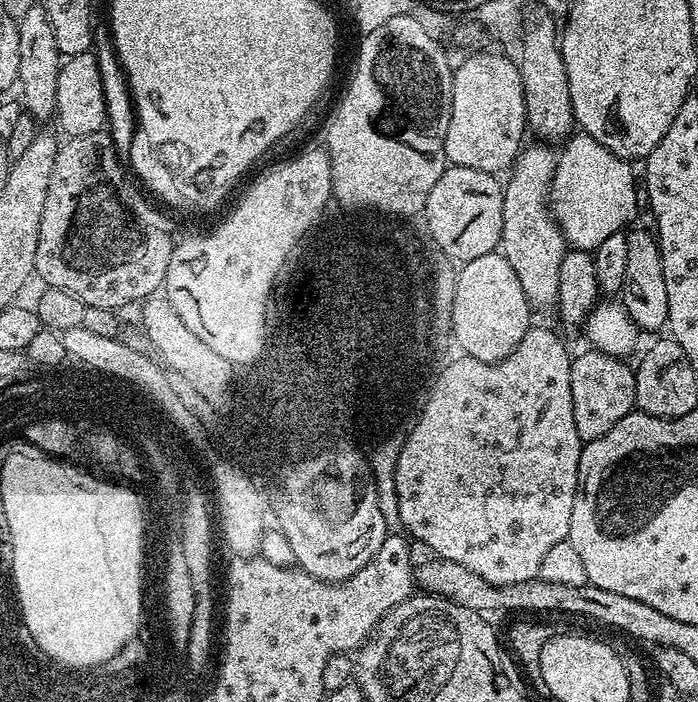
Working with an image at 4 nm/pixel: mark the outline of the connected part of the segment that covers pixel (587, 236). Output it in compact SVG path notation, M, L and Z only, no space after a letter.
M579 134L580 136L573 135L571 139L567 141L568 145L564 148L564 153L561 151L558 156L558 163L556 166L556 173L552 179L550 185L550 207L552 209L552 215L556 217L557 224L560 225L560 229L564 231L564 239L573 249L576 250L594 250L602 242L606 242L606 238L610 238L610 234L621 231L625 226L624 223L631 218L636 212L636 184L638 188L638 180L632 177L633 165L629 161L625 160L622 156L615 156L612 151L606 146L602 146L602 142L598 142L592 136L587 134Z

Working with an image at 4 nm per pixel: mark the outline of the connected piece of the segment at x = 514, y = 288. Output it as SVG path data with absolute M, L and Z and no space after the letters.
M491 252L467 261L456 273L456 293L452 307L452 325L456 342L475 360L496 364L506 359L528 333L530 302L514 274L514 266L503 253Z

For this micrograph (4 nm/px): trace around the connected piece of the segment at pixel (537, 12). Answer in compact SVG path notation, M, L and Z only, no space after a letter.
M532 6L523 15L522 32L523 30L524 45L520 48L520 56L518 55L518 67L524 87L526 124L531 135L533 132L541 141L553 142L559 136L567 137L573 131L571 128L574 128L572 99L558 43L558 20L545 8Z

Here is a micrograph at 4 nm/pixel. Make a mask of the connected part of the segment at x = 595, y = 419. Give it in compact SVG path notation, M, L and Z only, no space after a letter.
M587 350L572 361L570 394L574 398L574 426L578 426L581 441L602 438L626 414L636 408L636 373L627 368L618 356L607 356L605 352Z

